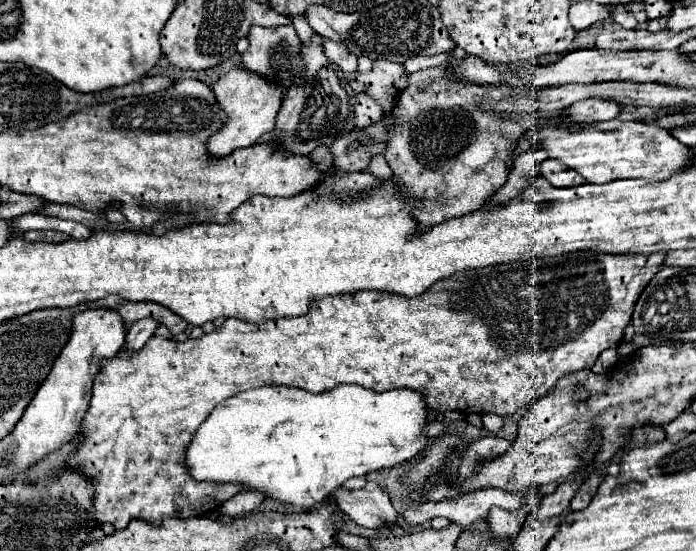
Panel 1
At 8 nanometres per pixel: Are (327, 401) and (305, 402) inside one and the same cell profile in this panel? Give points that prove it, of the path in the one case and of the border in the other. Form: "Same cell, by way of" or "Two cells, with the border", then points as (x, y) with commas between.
Same cell, by way of (316, 402)

